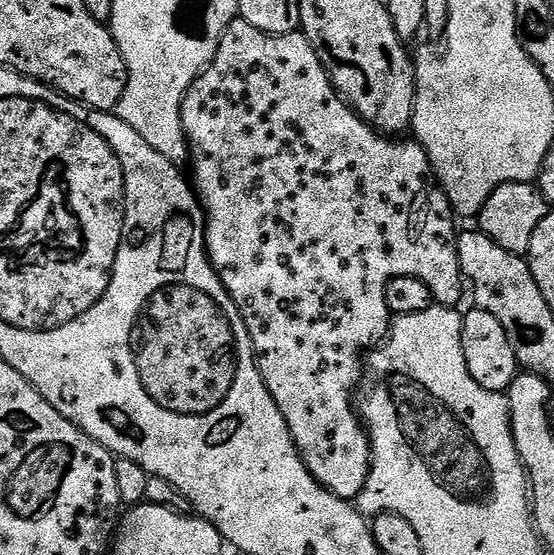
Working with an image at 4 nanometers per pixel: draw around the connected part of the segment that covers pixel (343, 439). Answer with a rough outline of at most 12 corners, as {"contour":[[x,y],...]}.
{"contour":[[302,31],[181,107],[207,256],[305,467],[354,502],[395,277],[463,281],[414,139]]}

